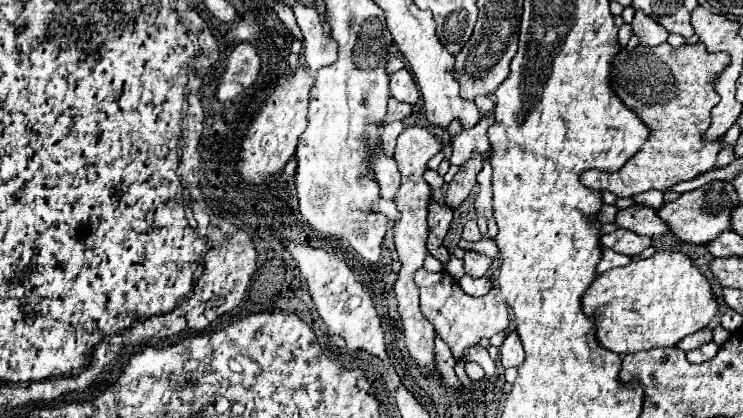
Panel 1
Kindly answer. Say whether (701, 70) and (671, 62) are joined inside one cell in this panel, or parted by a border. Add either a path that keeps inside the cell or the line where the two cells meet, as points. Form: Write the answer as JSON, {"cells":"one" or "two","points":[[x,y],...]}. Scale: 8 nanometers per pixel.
{"cells":"one","points":[[691,70]]}

